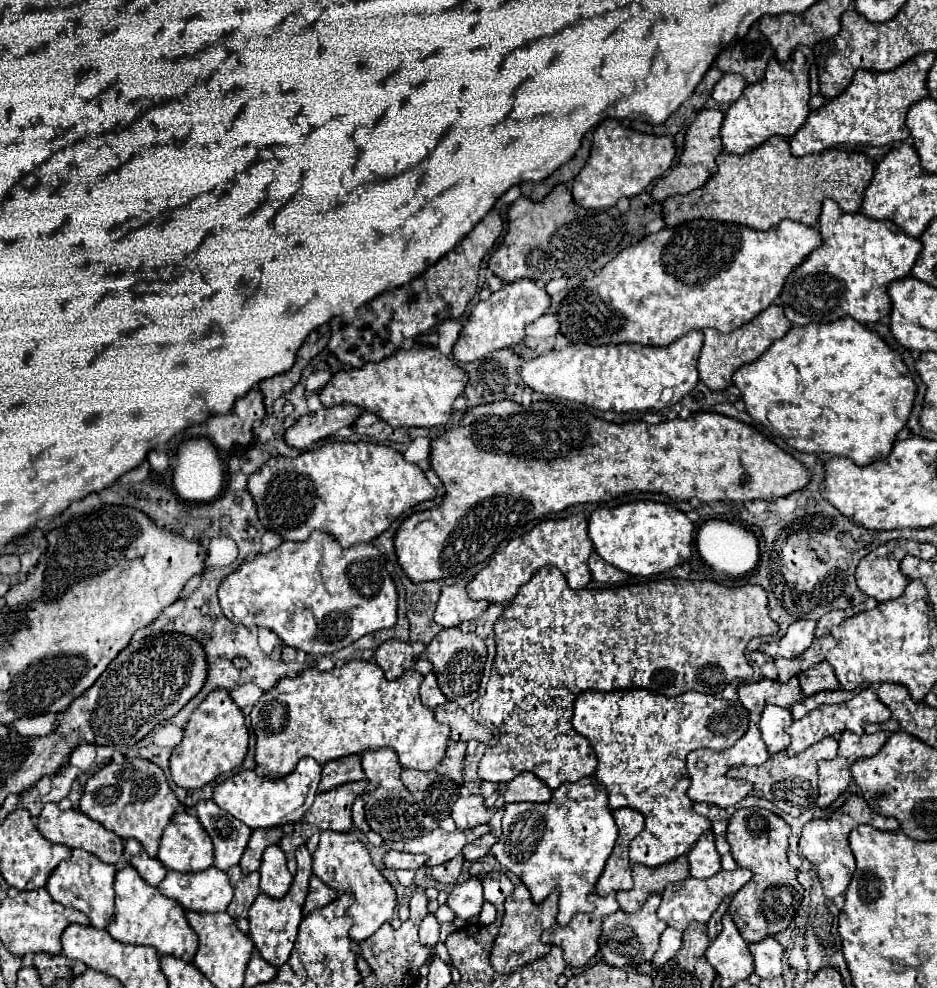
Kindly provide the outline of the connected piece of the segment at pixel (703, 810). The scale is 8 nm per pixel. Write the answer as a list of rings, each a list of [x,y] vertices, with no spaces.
[[[695,804],[693,810],[697,814],[703,814],[711,820],[711,830],[715,834],[715,844],[717,844],[717,852],[723,856],[723,854],[729,854],[729,844],[727,844],[727,838],[725,838],[725,832],[727,832],[727,822],[729,822],[729,814],[723,810],[723,808],[717,808],[717,806],[711,806],[711,804]]]

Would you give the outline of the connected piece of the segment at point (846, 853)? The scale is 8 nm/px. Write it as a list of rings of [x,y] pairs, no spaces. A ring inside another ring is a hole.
[[[849,796],[849,800],[837,810],[833,812],[833,818],[829,820],[811,820],[809,824],[805,824],[801,838],[799,838],[799,850],[801,854],[815,866],[819,882],[823,886],[823,894],[833,900],[839,894],[845,894],[853,872],[855,872],[855,858],[853,852],[849,848],[849,832],[861,824],[869,824],[877,830],[887,830],[887,832],[895,832],[899,830],[899,822],[895,818],[885,818],[885,816],[877,816],[875,812],[871,812],[871,808],[865,804],[863,798],[859,796]]]

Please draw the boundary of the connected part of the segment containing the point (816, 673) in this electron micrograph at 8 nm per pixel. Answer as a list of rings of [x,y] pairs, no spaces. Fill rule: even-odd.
[[[819,662],[807,672],[801,672],[797,678],[805,696],[813,696],[823,690],[839,690],[839,680],[835,678],[835,672],[829,662]]]

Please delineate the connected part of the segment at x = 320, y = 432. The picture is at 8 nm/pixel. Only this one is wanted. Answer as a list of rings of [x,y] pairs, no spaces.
[[[351,404],[321,408],[313,414],[305,414],[291,428],[287,428],[285,442],[291,448],[301,448],[301,450],[309,448],[311,444],[335,434],[337,430],[351,426],[359,414],[361,414],[361,408]]]

